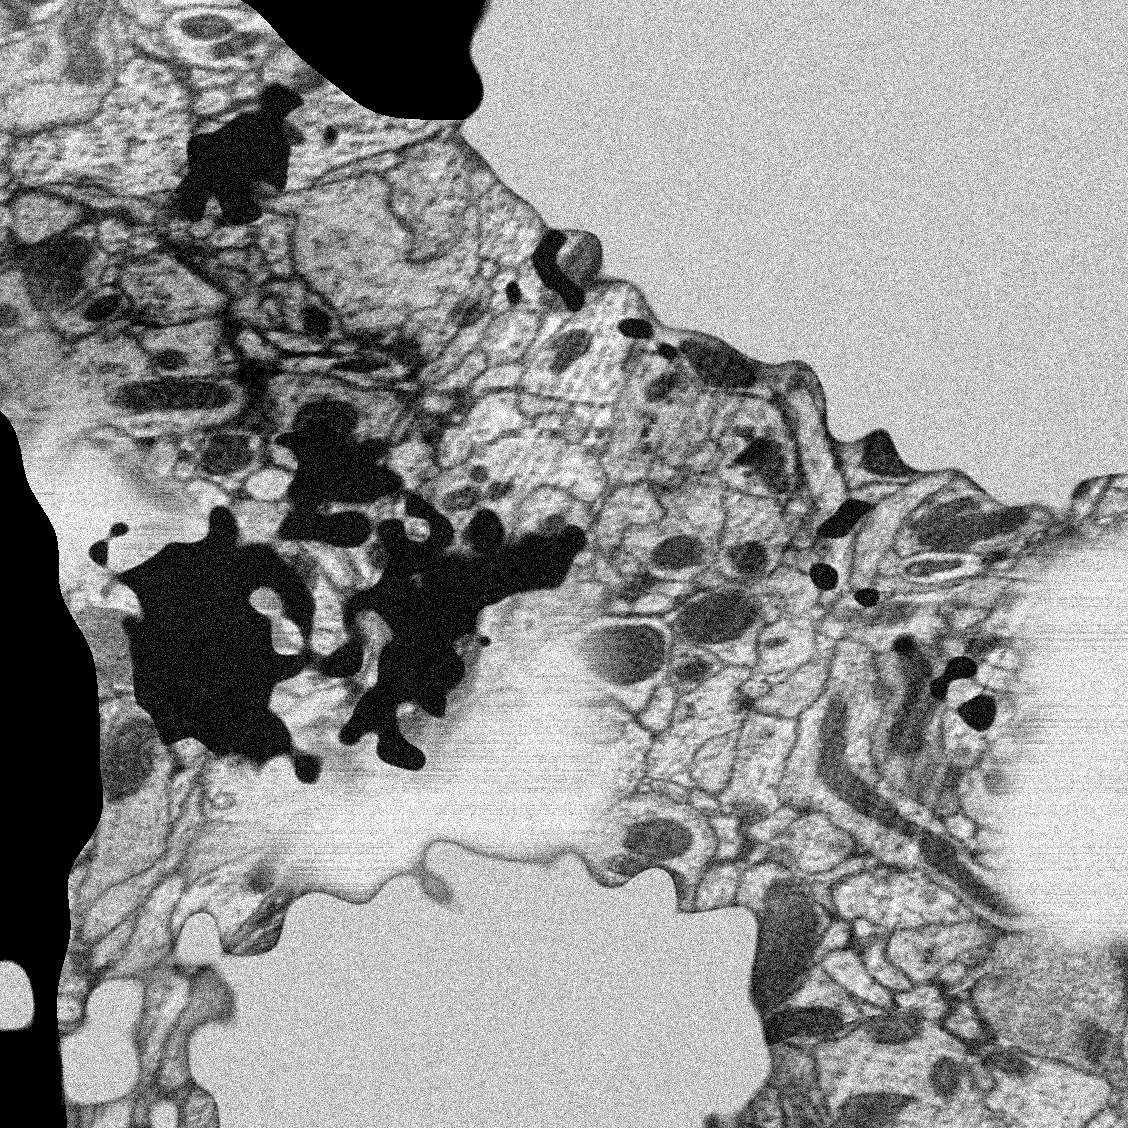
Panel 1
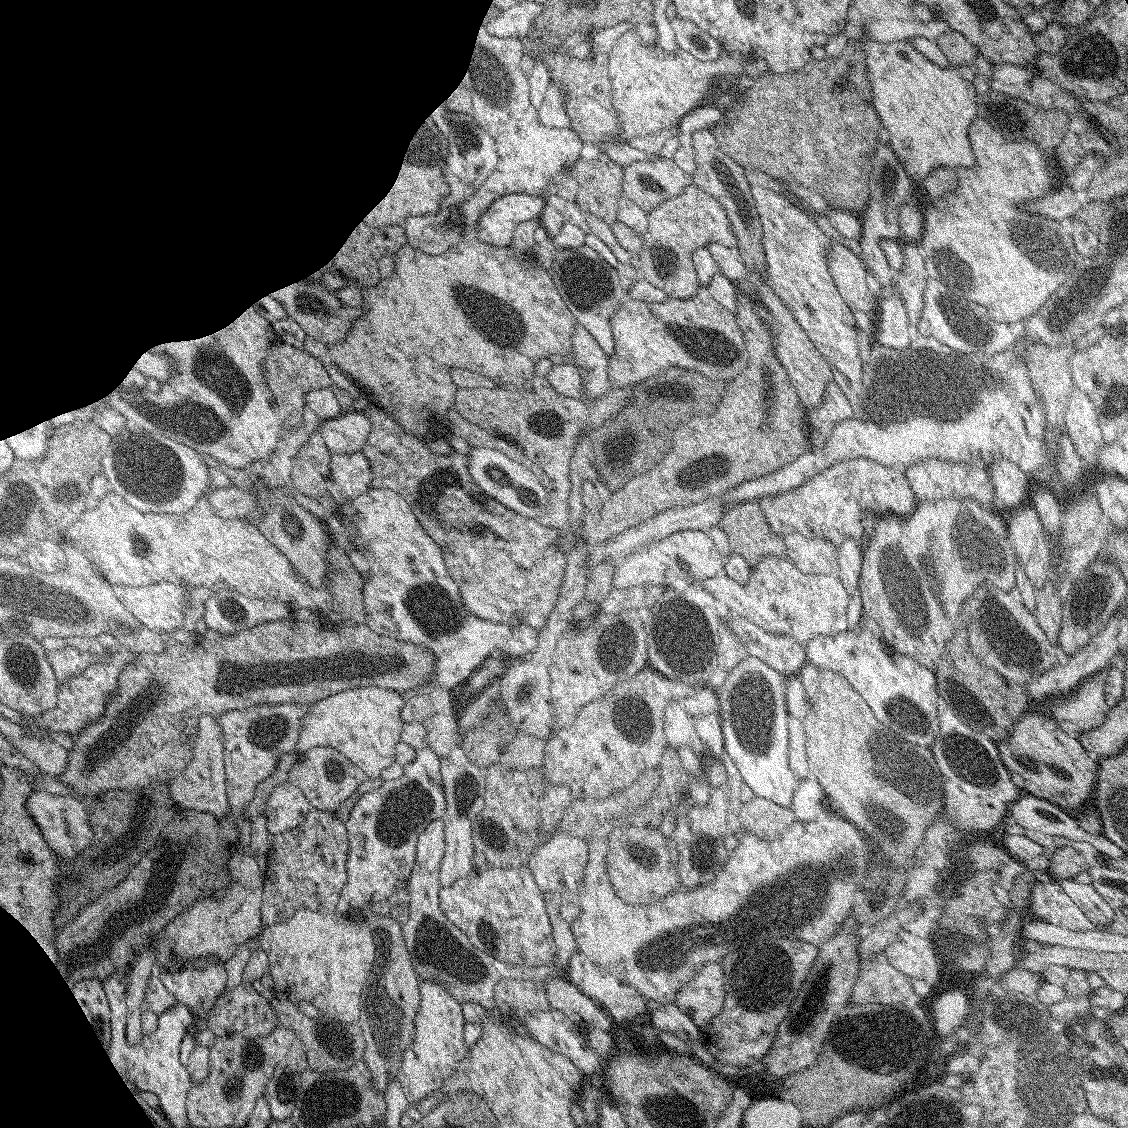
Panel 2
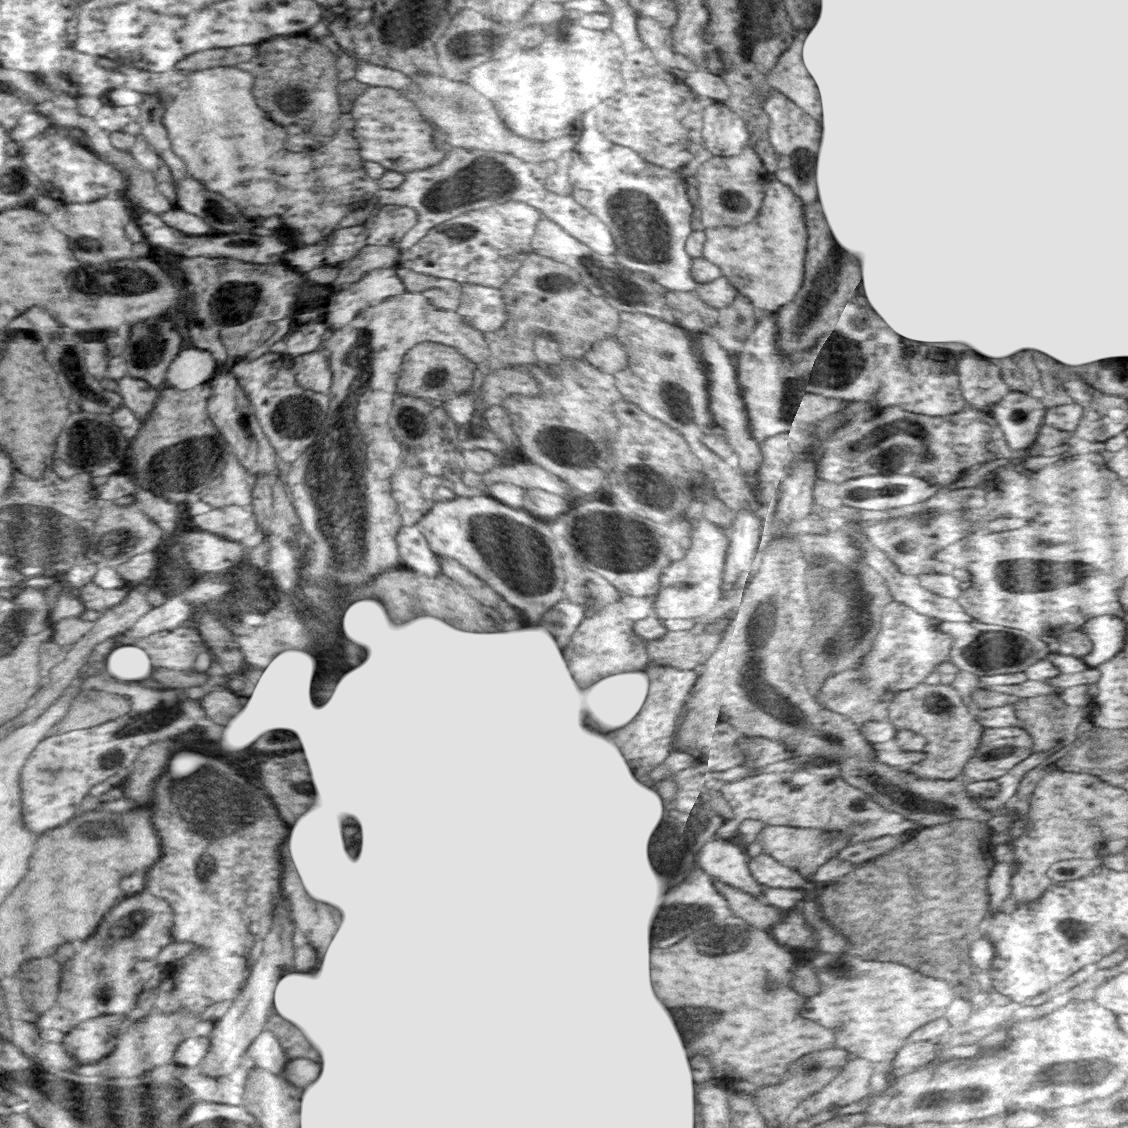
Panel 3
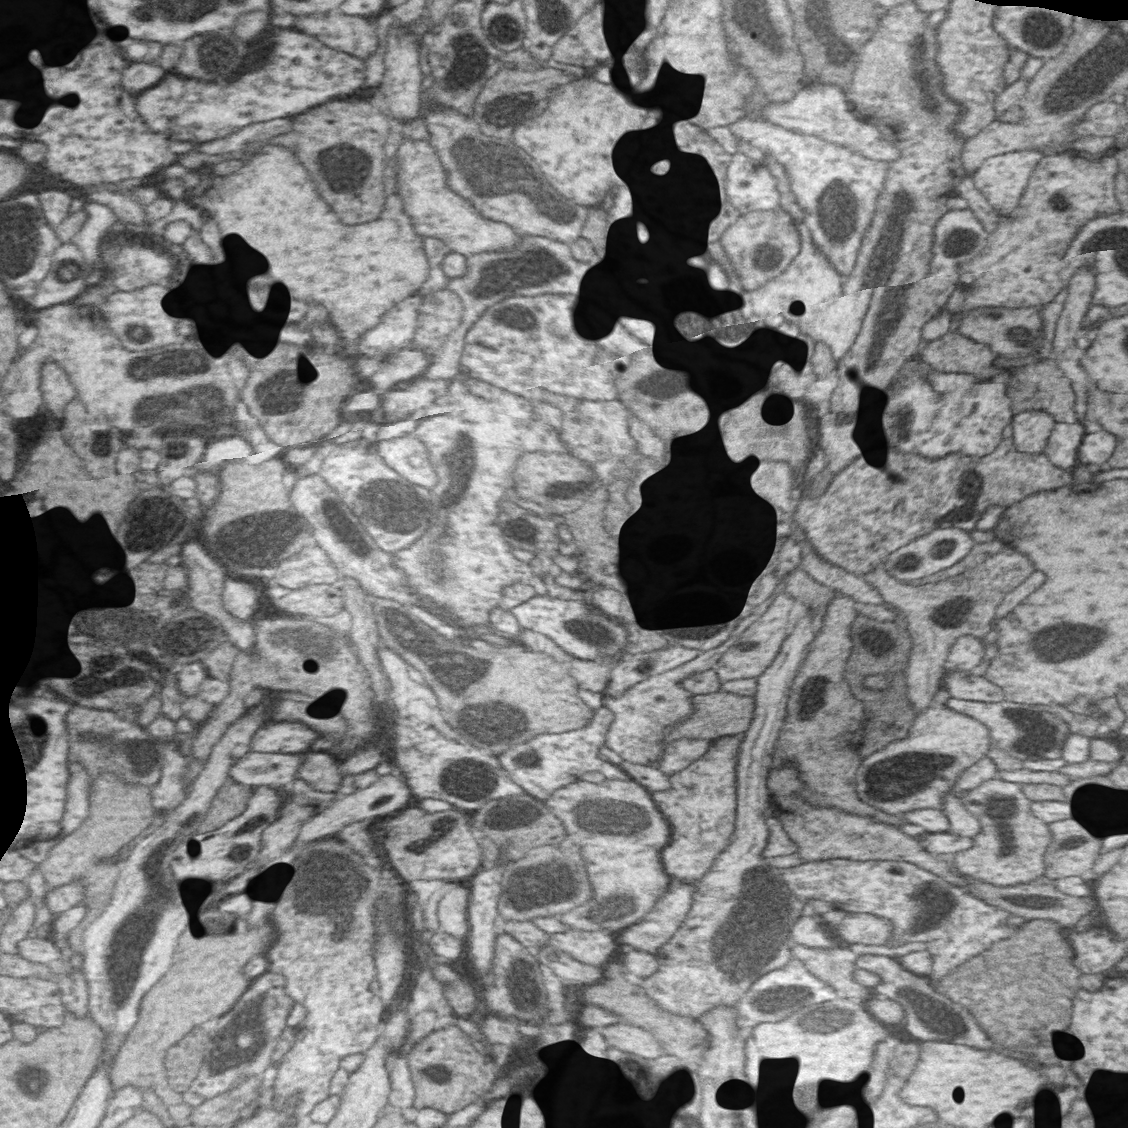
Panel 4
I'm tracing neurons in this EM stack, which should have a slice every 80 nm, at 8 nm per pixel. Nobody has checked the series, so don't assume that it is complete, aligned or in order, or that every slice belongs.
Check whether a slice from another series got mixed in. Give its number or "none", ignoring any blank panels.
none

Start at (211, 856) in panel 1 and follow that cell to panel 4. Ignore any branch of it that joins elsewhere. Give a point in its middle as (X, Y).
(233, 799)

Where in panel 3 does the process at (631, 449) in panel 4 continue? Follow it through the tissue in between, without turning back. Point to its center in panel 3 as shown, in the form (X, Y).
(482, 309)

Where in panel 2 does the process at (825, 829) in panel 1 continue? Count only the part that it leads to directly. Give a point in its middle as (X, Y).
(834, 405)

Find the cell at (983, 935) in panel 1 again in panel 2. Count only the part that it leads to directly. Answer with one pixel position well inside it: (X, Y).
(847, 267)

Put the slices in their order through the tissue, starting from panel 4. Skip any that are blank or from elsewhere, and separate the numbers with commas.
4, 2, 3, 1

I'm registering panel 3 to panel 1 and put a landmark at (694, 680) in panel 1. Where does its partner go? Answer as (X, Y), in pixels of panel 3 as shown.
(594, 609)

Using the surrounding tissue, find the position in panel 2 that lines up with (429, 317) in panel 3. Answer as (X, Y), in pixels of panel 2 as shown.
(591, 907)

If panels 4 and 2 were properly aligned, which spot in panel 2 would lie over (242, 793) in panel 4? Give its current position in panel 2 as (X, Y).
(1127, 913)

